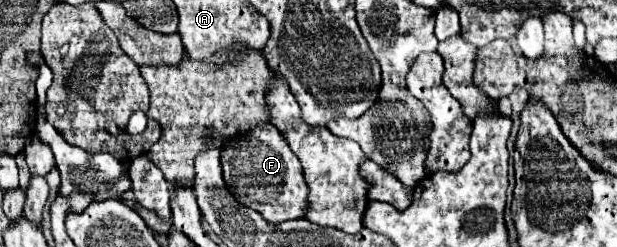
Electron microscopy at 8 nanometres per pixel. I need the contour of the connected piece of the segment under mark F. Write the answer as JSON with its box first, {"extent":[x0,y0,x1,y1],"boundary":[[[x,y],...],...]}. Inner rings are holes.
{"extent":[222,125,310,223],"boundary":[[[258,125],[256,129],[238,135],[222,151],[222,171],[230,193],[246,207],[256,209],[270,223],[286,219],[300,219],[310,211],[308,187],[302,175],[300,159],[290,151],[286,137],[272,125]],[[244,137],[244,139],[238,139]]]}

